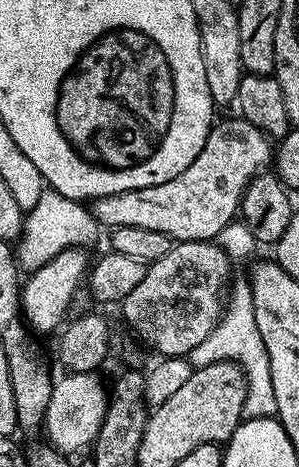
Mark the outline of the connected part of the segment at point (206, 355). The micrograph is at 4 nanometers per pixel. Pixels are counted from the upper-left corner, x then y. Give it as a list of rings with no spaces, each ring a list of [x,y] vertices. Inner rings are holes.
[[[248,281],[237,282],[228,287],[227,305],[216,328],[189,355],[194,367],[207,366],[216,362],[236,362],[245,373],[247,396],[245,397],[245,414],[250,418],[264,420],[274,417],[277,412],[275,388],[271,385],[271,360],[263,336],[259,336],[259,324],[255,316],[253,287]]]

